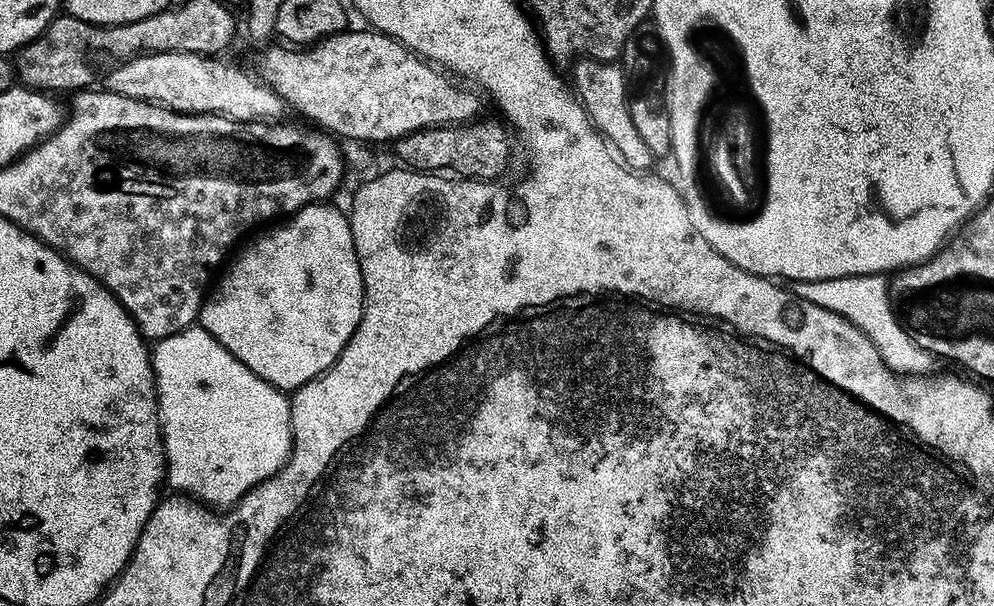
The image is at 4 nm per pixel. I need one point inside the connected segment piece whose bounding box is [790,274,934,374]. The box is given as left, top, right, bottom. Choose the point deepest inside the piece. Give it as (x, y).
(863, 300)

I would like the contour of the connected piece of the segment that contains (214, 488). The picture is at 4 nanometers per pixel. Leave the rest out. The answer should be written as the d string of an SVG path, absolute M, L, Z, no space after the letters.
M199 326L184 328L178 334L167 336L151 345L152 372L156 375L156 410L160 414L160 435L164 441L164 463L166 465L166 484L173 493L183 494L212 510L227 510L237 504L252 488L264 480L275 476L283 468L292 453L292 406L289 397L272 384L267 384L258 374L254 374L226 346L217 342L209 332Z

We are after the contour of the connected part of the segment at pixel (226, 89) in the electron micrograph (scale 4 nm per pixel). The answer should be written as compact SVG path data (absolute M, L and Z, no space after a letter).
M195 52L142 53L115 65L102 86L107 92L148 100L188 115L220 115L240 123L274 122L283 117L286 105L275 91L220 60Z

